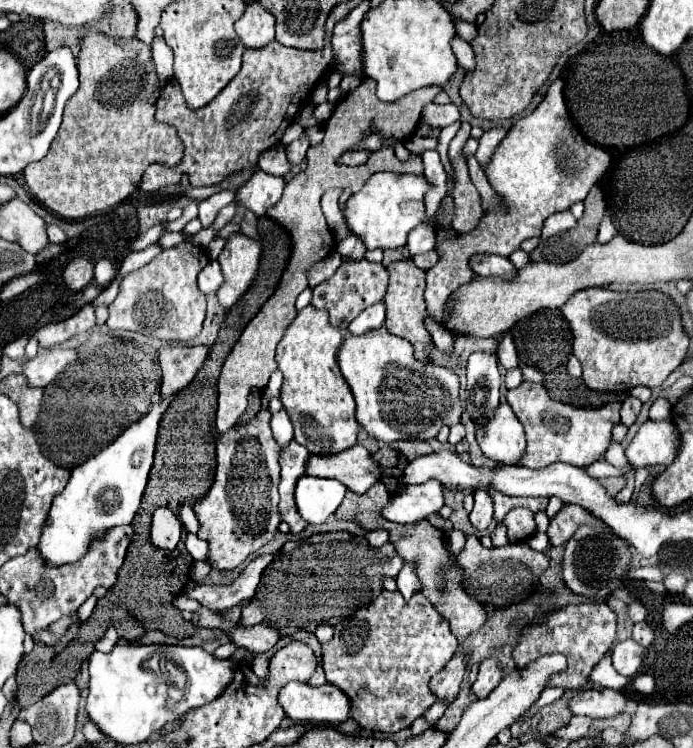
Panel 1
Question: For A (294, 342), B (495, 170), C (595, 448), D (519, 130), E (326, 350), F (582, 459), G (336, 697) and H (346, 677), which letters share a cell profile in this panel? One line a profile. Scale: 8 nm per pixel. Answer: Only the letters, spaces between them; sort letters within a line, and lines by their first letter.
A E
B D
C F
G
H

